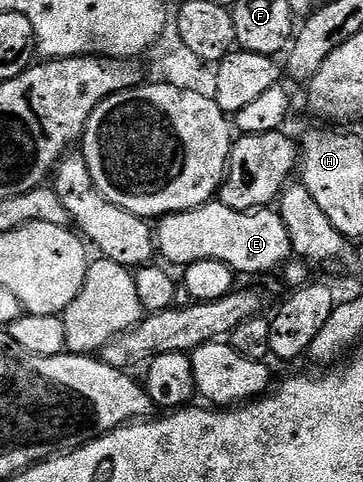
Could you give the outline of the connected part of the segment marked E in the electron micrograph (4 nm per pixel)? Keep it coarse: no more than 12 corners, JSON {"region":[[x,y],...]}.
{"region":[[209,200],[158,218],[168,266],[213,259],[239,275],[293,253],[274,208]]}

